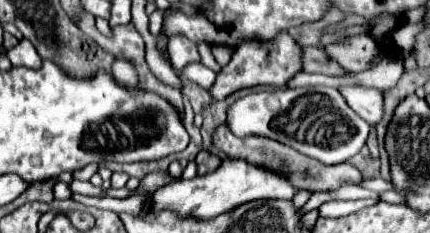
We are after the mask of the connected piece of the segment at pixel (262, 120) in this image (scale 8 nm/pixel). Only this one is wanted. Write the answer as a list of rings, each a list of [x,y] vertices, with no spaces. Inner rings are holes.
[[[329,86],[279,88],[275,92],[247,94],[229,106],[227,126],[239,138],[271,138],[323,164],[347,162],[365,146],[371,130],[363,118],[357,118],[357,114],[353,114],[353,110],[345,106],[339,90]]]

